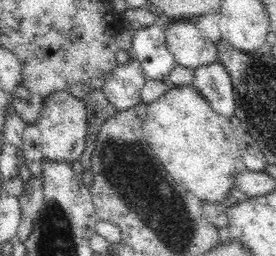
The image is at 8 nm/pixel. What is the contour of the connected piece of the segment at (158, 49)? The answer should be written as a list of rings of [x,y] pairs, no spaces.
[[[160,22],[134,29],[132,49],[148,80],[168,81],[170,72],[178,68],[173,52],[168,49],[165,31]]]

